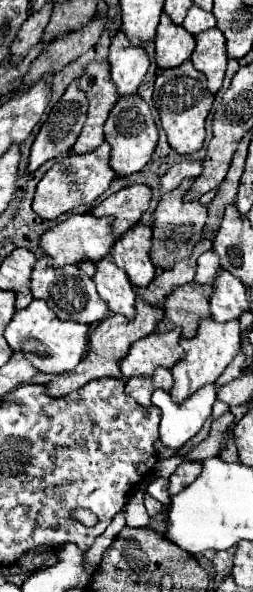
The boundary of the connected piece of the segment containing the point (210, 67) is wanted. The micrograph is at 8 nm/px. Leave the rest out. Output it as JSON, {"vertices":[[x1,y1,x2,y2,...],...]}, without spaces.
{"vertices":[[218,28,206,30,196,36,196,50,192,54,192,64,196,70,204,72,208,78,208,90,216,94,222,88,226,74,226,38]]}

